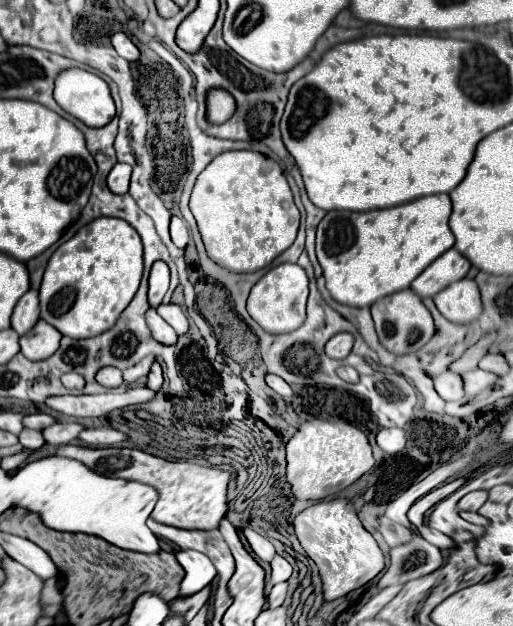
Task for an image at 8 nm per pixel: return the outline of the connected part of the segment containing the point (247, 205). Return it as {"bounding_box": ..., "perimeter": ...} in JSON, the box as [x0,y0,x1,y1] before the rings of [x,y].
{"bounding_box":[189,150,301,272],"perimeter":[[[253,150],[225,152],[211,160],[195,182],[189,206],[209,258],[231,272],[269,266],[295,242],[301,220],[281,166]]]}

